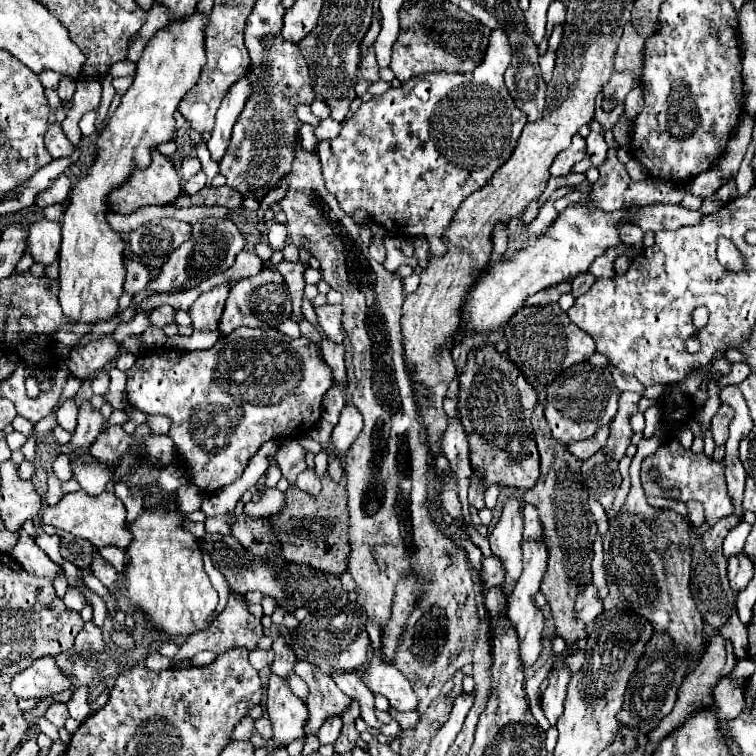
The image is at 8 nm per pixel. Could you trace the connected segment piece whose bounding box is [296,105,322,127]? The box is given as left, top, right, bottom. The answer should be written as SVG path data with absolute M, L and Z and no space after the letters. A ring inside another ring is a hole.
M298 105L296 113L298 113L298 119L300 119L302 123L310 123L312 127L318 127L318 125L322 123L322 119L314 117L312 111L310 111L310 107L306 107L306 105Z

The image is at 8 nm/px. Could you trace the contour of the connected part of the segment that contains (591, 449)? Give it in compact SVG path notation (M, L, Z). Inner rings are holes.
M600 427L592 439L570 443L570 445L568 445L568 451L570 451L576 459L586 461L586 459L590 459L590 457L604 445L606 439L608 439L608 427Z

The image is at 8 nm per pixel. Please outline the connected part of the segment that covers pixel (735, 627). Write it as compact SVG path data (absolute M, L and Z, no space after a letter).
M734 609L734 613L732 613L732 617L730 617L730 625L722 627L720 633L722 633L724 637L728 637L728 639L734 643L736 661L746 659L746 655L748 655L748 629L740 623L736 609Z

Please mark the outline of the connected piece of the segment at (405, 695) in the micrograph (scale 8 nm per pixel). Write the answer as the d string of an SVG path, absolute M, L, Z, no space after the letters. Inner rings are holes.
M376 655L368 665L368 673L362 677L362 681L372 693L384 695L396 711L414 711L418 707L418 699L410 681L394 665L376 661Z

